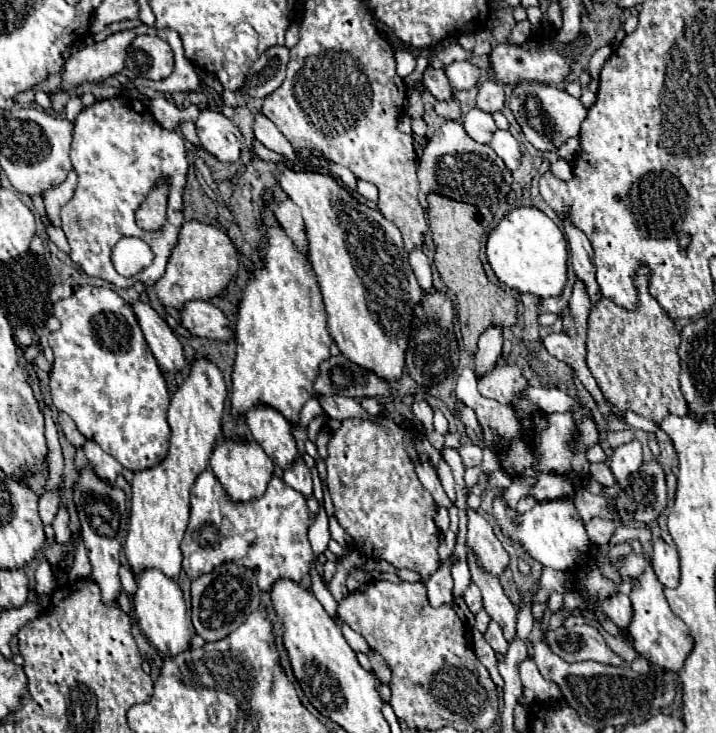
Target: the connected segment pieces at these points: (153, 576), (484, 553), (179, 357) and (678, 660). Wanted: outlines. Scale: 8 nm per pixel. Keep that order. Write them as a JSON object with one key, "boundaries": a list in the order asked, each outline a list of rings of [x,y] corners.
{"boundaries":[[[[143,570],[137,578],[135,598],[137,598],[135,616],[137,616],[139,628],[163,656],[177,656],[191,646],[191,632],[187,626],[185,600],[175,580],[167,578],[161,570]]],[[[467,508],[467,546],[469,550],[479,558],[481,566],[485,570],[491,570],[491,574],[499,574],[509,564],[509,554],[495,536],[489,522],[477,514],[475,510]]],[[[135,302],[133,312],[159,366],[165,372],[181,372],[185,368],[185,352],[169,324],[145,302]]],[[[647,560],[647,570],[637,580],[639,580],[637,588],[633,588],[629,594],[629,598],[633,602],[633,622],[629,626],[629,634],[633,636],[633,646],[649,662],[653,662],[661,668],[669,668],[669,670],[679,672],[683,668],[687,656],[693,650],[691,632],[683,624],[683,620],[679,616],[675,616],[673,610],[669,608],[667,598],[663,594],[663,586],[655,578],[655,574],[651,572],[649,560]]]]}

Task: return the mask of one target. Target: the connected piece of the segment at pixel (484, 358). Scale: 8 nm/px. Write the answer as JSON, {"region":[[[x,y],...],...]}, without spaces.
{"region":[[[489,328],[479,338],[479,348],[475,352],[475,376],[483,378],[487,372],[493,370],[495,362],[501,356],[503,346],[503,332],[501,328]]]}

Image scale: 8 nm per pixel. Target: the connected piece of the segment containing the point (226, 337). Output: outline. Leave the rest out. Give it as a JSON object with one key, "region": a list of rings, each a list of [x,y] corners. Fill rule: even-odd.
{"region":[[[203,300],[187,302],[181,308],[181,326],[185,326],[193,336],[211,338],[217,342],[229,342],[235,334],[225,312]]]}

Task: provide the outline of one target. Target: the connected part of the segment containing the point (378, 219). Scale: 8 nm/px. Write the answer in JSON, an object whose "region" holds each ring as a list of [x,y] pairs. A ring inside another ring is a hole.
{"region":[[[287,168],[279,176],[279,184],[289,194],[289,198],[303,210],[309,262],[317,276],[327,308],[327,328],[341,354],[389,384],[399,382],[405,368],[405,352],[411,332],[413,310],[417,304],[421,304],[423,298],[423,290],[417,284],[417,278],[409,266],[399,228],[389,222],[379,210],[371,210],[369,206],[359,204],[343,186],[339,186],[327,174]]]}

